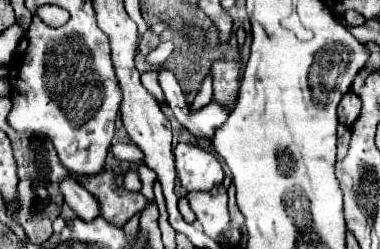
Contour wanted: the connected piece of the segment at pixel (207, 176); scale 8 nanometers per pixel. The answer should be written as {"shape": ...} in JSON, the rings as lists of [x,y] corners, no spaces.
{"shape":[[[178,143],[174,157],[178,177],[188,191],[210,191],[224,181],[220,161],[194,143]]]}

